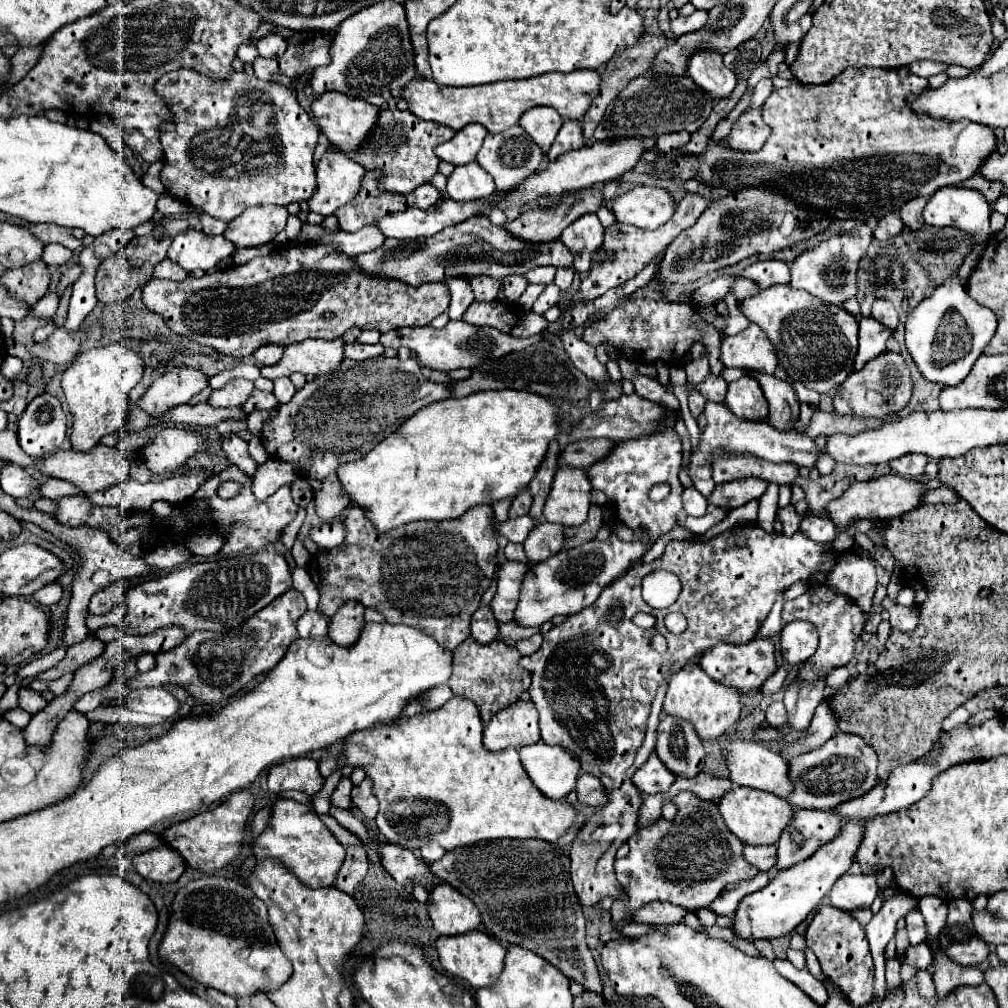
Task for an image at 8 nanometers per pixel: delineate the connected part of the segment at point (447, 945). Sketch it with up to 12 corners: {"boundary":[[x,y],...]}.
{"boundary":[[492,935],[438,937],[444,971],[494,985],[506,949]]}

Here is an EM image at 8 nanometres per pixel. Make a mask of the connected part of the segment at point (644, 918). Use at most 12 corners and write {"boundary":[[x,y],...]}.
{"boundary":[[652,901],[632,923],[682,923],[688,909],[666,901]]}

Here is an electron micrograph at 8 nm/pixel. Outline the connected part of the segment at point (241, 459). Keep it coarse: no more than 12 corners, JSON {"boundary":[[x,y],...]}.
{"boundary":[[238,435],[222,441],[222,451],[246,475],[256,471],[248,443]]}

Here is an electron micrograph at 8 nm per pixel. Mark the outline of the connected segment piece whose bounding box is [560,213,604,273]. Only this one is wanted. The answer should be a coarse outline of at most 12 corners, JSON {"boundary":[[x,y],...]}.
{"boundary":[[594,213],[566,227],[560,241],[576,253],[574,269],[590,270],[604,227]]}

